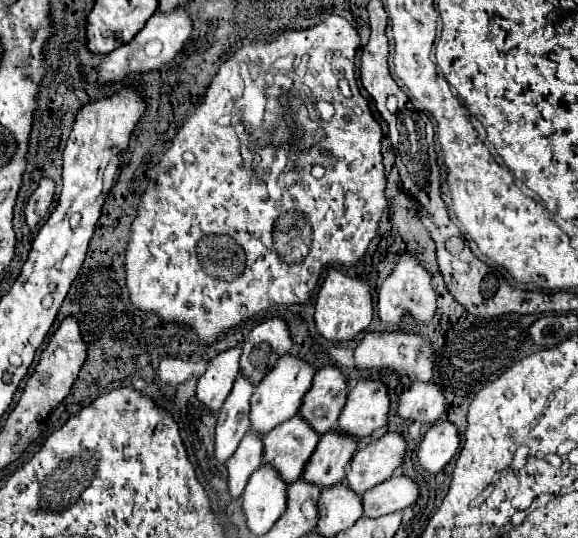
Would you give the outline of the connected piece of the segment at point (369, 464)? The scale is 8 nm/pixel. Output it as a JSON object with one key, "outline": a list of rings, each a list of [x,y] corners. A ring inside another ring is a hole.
{"outline":[[[387,432],[379,440],[361,446],[351,458],[347,472],[347,484],[363,494],[375,484],[391,478],[393,472],[403,464],[407,454],[407,442],[401,432]]]}

